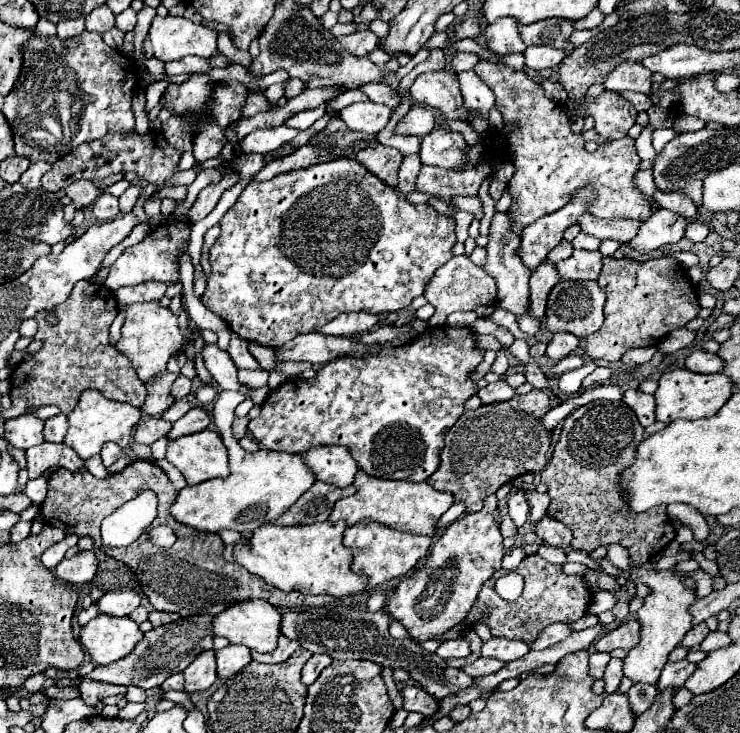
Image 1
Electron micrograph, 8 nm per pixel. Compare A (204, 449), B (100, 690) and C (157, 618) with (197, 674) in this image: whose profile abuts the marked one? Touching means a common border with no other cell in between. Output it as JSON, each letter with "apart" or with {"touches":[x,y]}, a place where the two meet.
{"A":"apart","B":"apart","C":"apart"}

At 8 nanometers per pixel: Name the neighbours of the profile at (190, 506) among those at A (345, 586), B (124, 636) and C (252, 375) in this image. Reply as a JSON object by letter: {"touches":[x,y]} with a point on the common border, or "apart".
{"A":{"touches":[261,525]},"B":"apart","C":{"touches":[256,387]}}

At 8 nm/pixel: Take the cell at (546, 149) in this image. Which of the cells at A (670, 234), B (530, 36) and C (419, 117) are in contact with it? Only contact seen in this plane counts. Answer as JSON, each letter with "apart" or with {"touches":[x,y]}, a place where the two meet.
{"A":{"touches":[649,214]},"B":"apart","C":"apart"}

